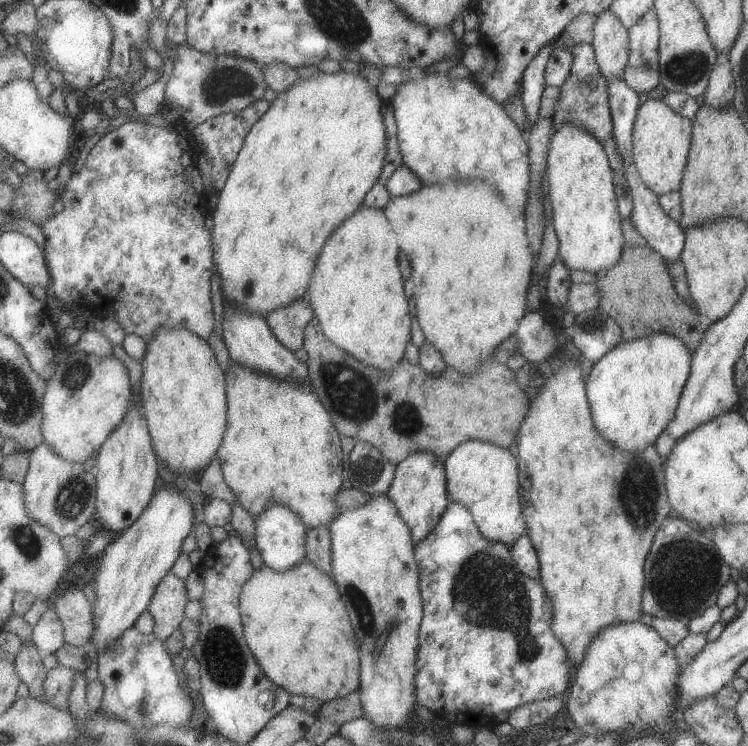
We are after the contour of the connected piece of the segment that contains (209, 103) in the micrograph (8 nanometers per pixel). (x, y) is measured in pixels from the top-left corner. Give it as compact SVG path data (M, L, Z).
M186 43L178 45L173 63L172 74L164 88L165 102L178 110L180 120L186 124L198 126L216 116L240 112L256 100L264 99L266 90L270 88L262 66L239 56L212 56L197 51Z

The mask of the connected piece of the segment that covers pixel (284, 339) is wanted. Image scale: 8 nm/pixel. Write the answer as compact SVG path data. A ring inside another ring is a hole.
M308 299L296 300L286 308L270 312L266 322L276 340L293 353L304 346L304 331L315 312Z

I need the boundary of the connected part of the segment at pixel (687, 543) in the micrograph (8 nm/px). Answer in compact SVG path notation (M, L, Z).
M675 513L664 518L646 557L642 595L644 613L656 618L675 618L686 625L704 610L716 607L720 590L732 580L731 566L724 562L714 542L690 523Z

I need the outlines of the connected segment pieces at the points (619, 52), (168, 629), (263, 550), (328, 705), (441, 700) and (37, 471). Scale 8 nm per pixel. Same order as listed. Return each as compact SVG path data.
M608 9L597 16L592 45L598 66L606 82L620 80L630 56L628 29Z
M172 573L166 574L156 587L148 606L148 612L154 618L154 634L165 641L185 618L185 606L189 601L186 582Z
M270 504L268 508L264 508L260 516L256 516L254 522L256 522L256 547L260 551L264 565L268 568L284 572L307 559L307 526L304 526L300 516L296 516L290 508L282 504Z
M356 690L344 698L336 698L336 700L322 703L320 710L315 715L316 721L328 720L332 724L339 725L344 721L358 719L361 716L360 691Z
M449 501L448 508L440 518L440 522L432 530L432 534L428 534L418 546L414 547L414 554L416 554L416 562L419 566L419 587L423 602L423 619L418 635L418 660L416 660L418 672L414 678L418 705L429 708L439 720L447 725L462 722L474 727L494 729L499 723L507 721L510 713L523 704L542 701L552 698L552 696L564 696L564 692L568 690L568 684L570 684L572 664L562 642L552 632L552 601L546 596L546 590L541 582L527 578L518 570L509 546L486 540L478 530L472 513L462 504Z
M42 441L30 453L30 466L24 485L24 502L28 516L48 528L60 538L74 535L92 518L96 512L96 477L94 472L86 472L84 465L68 462Z

